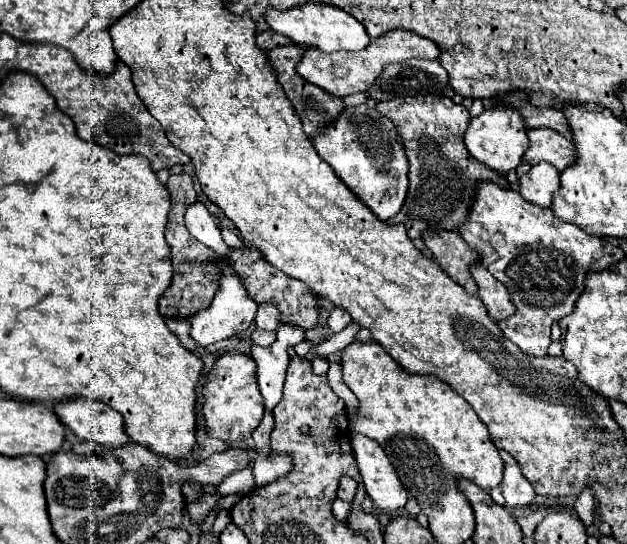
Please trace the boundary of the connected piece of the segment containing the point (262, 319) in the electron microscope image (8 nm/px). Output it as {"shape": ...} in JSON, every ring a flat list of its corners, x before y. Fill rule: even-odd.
{"shape":[[266,303,266,305,258,305,256,327,258,327,258,329,276,331,276,329,280,327,280,313,276,313,276,309,274,309,270,303]]}

